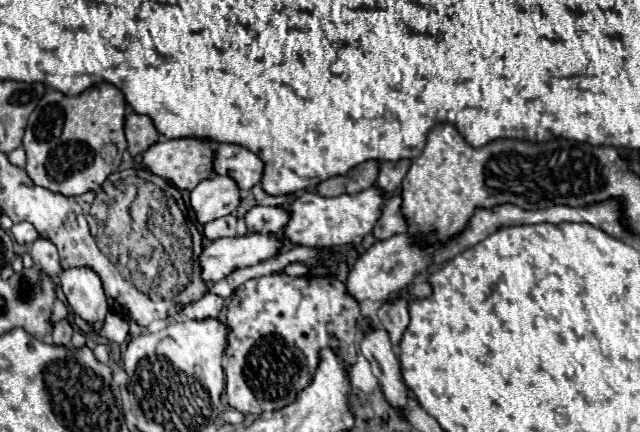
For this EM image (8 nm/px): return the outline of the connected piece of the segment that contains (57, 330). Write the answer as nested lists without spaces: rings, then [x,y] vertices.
[[[62,319],[62,321],[58,321],[56,325],[54,325],[54,331],[52,331],[52,335],[54,335],[54,343],[56,345],[70,345],[70,337],[72,337],[72,325],[70,325],[70,321],[68,319]]]

